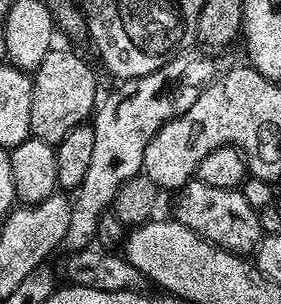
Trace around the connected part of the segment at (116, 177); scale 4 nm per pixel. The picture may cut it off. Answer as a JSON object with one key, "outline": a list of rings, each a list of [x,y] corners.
{"outline":[[[193,48],[184,51],[183,54],[174,56],[162,68],[150,72],[141,78],[134,78],[123,83],[124,86],[117,94],[112,94],[108,99],[103,99],[102,105],[94,114],[94,152],[90,159],[90,172],[86,172],[86,180],[82,180],[80,189],[75,193],[72,205],[70,228],[66,228],[63,245],[69,246],[69,251],[75,252],[93,245],[98,228],[98,220],[111,207],[117,188],[126,180],[130,180],[144,168],[144,153],[146,144],[154,140],[154,136],[168,123],[178,116],[182,116],[202,96],[202,92],[217,81],[222,66],[219,66],[212,58],[207,58],[199,49]]]}

